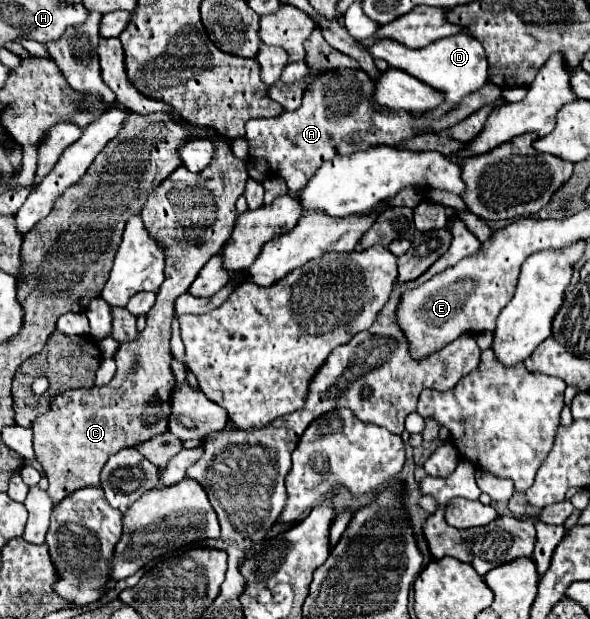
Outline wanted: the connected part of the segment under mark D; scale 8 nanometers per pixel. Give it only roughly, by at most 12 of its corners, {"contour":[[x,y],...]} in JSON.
{"contour":[[466,33],[422,49],[394,39],[374,59],[436,87],[446,103],[420,115],[416,133],[488,81],[486,51]]}

